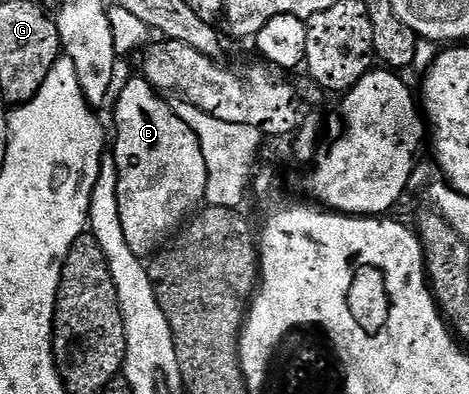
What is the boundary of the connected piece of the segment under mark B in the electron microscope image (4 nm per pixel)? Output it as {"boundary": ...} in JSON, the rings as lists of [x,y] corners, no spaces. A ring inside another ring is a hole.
{"boundary":[[[137,78],[123,85],[114,103],[112,154],[118,174],[118,208],[124,241],[128,241],[132,253],[150,257],[203,202],[209,173],[196,133],[181,120],[169,102],[162,100],[165,98],[152,84],[145,78]]]}

